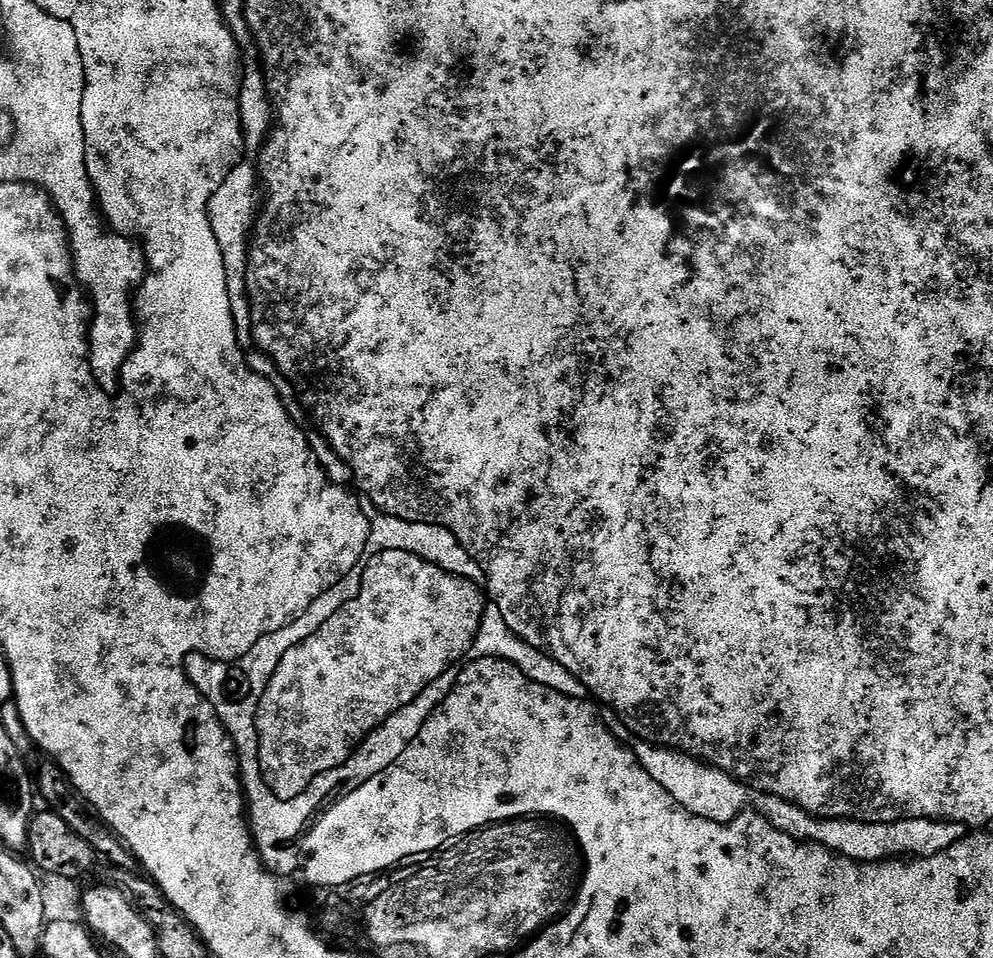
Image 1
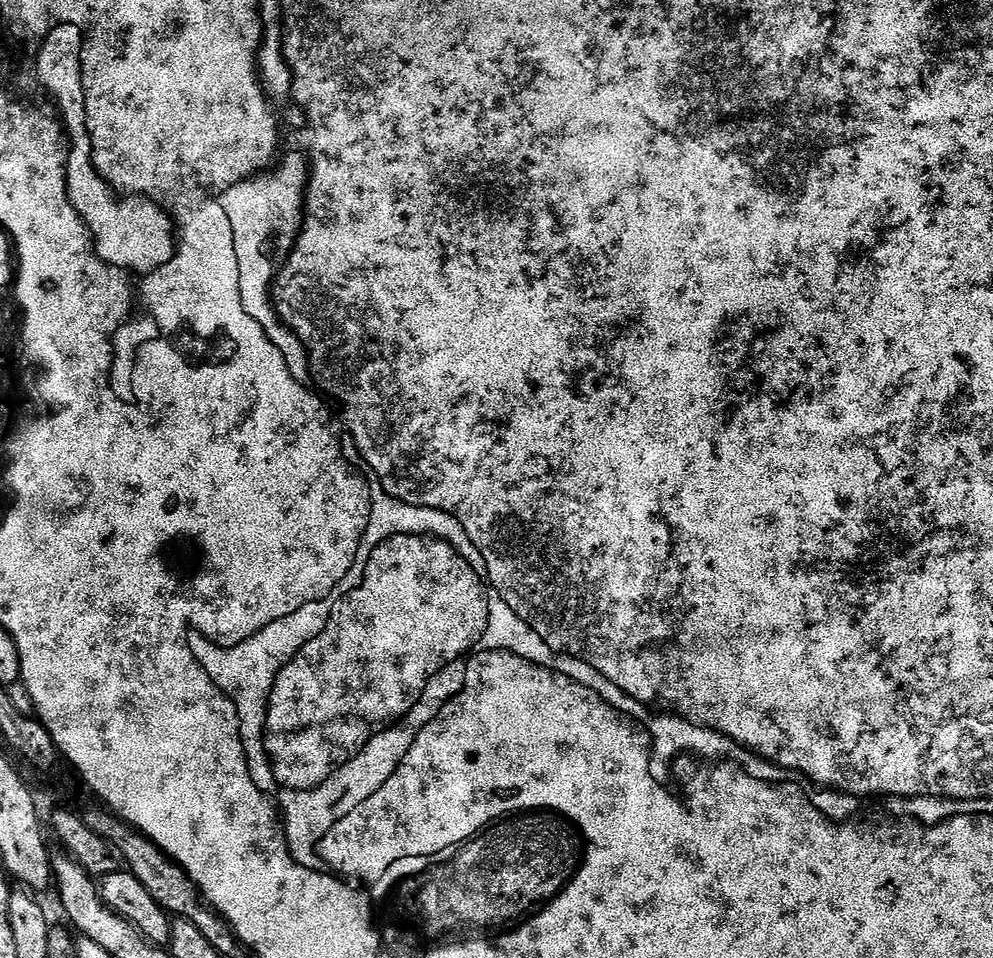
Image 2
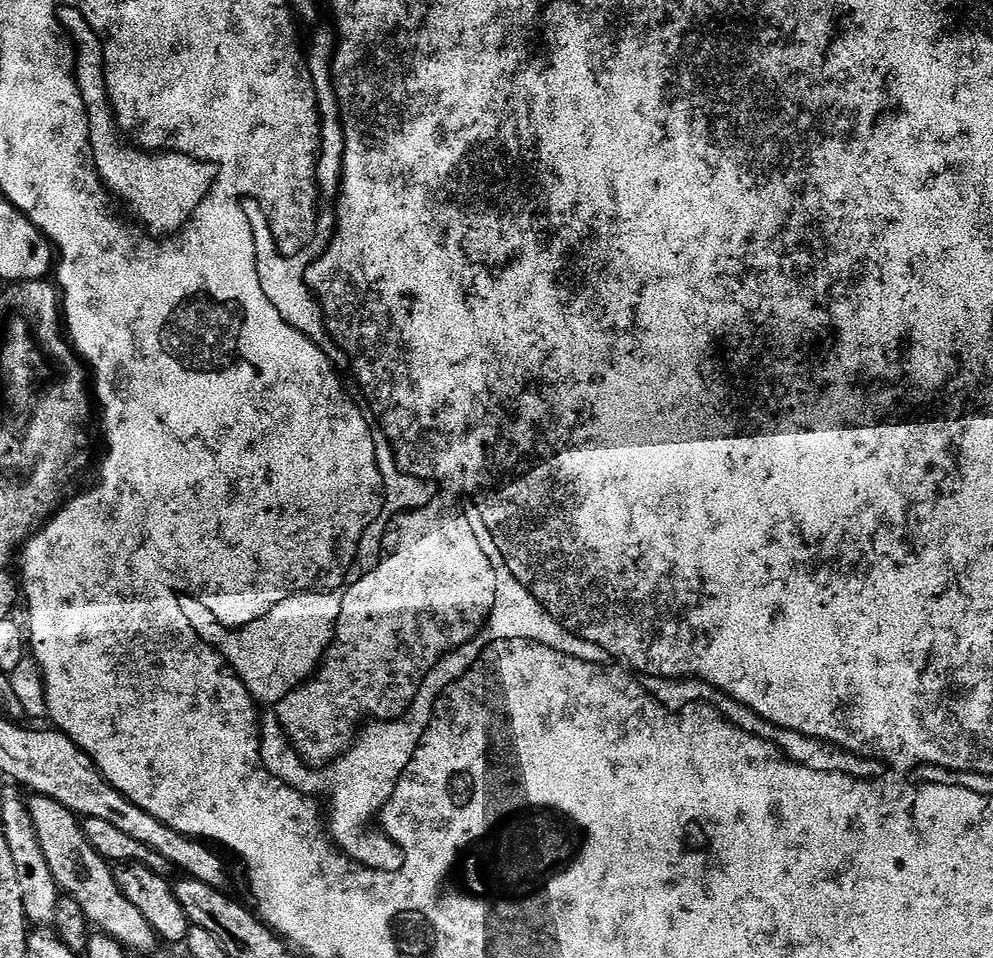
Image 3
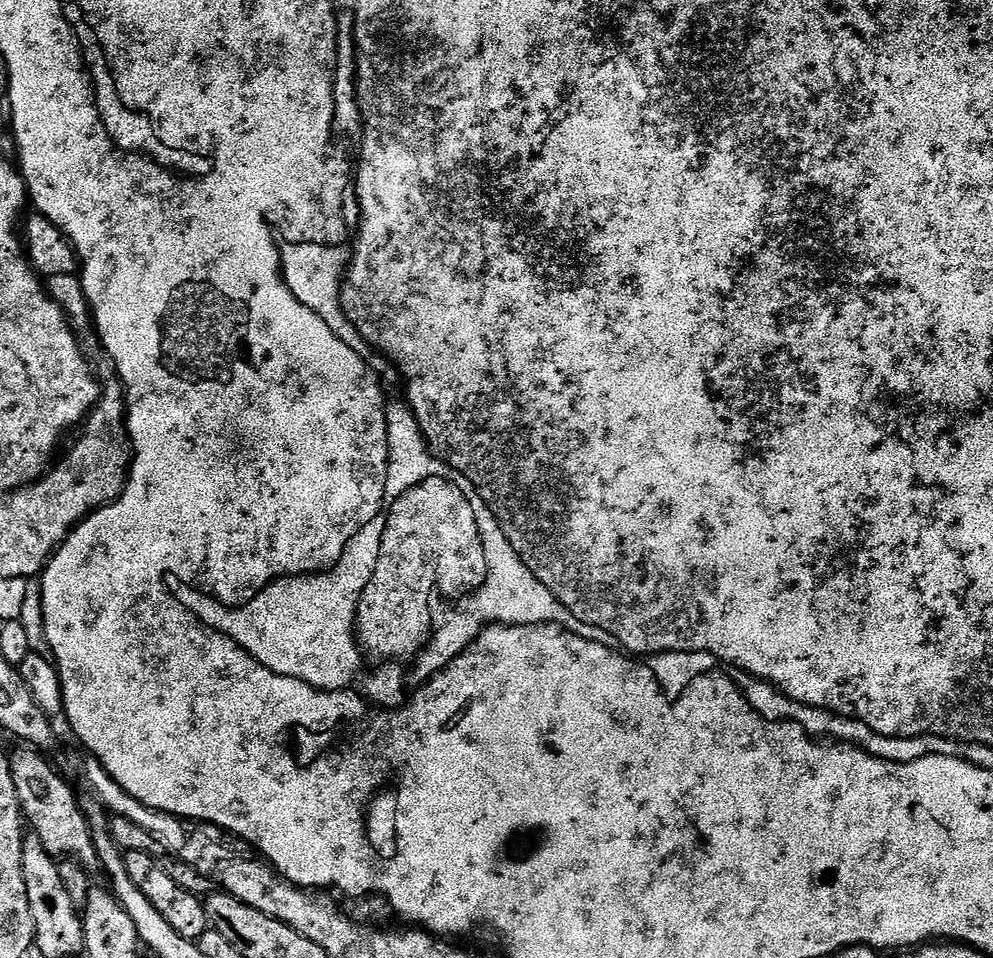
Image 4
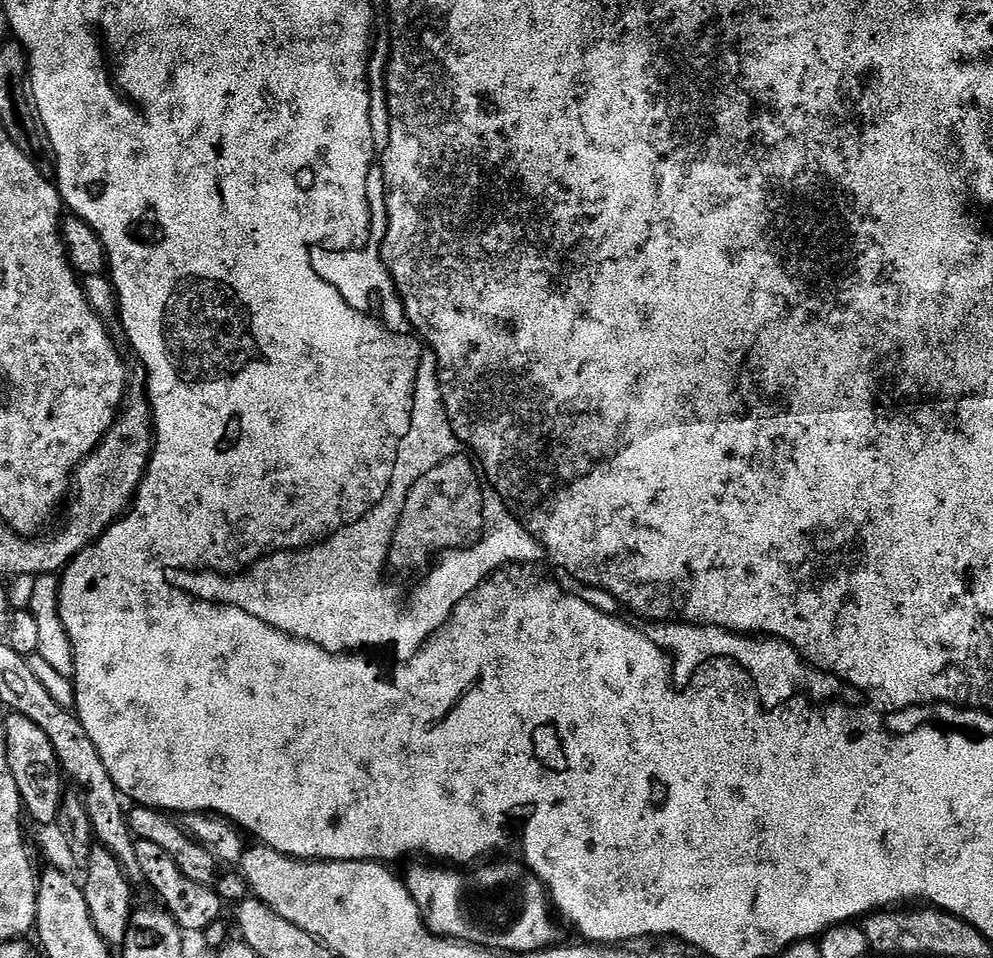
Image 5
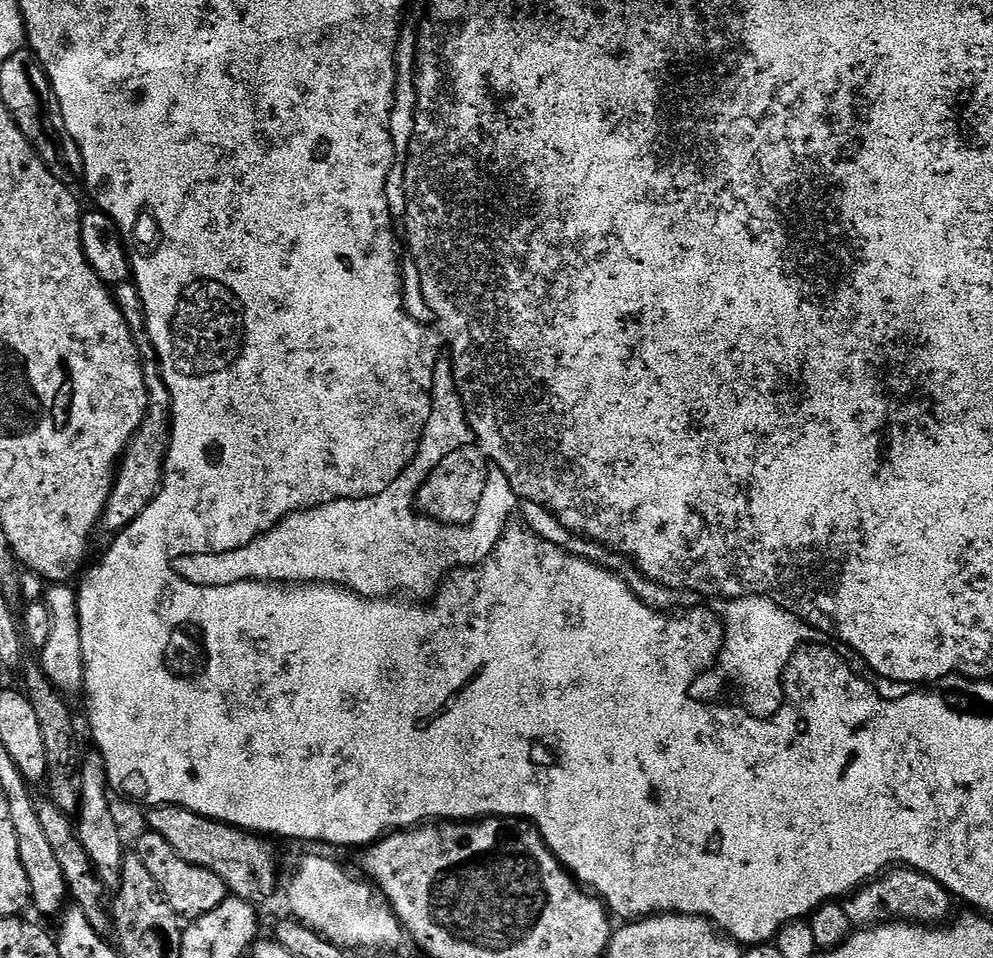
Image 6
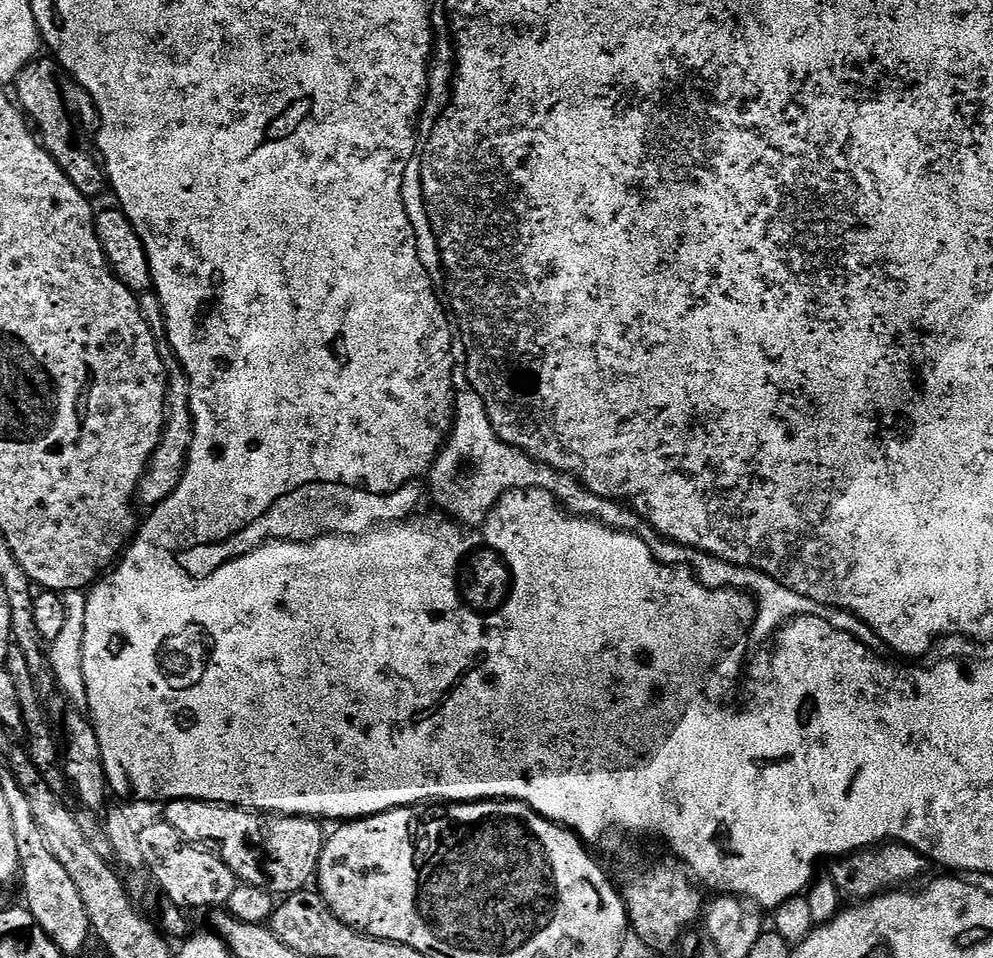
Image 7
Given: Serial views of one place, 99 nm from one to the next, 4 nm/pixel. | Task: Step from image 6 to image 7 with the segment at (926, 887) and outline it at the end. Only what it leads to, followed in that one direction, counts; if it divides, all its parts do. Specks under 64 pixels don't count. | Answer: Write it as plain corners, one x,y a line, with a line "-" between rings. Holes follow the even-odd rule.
885,842
871,848
861,848
859,852
849,852
831,861
830,875
834,886
838,886
841,897
848,902
863,902
871,900
889,890
908,886
911,880
916,880
927,868
930,861
918,850
905,844

